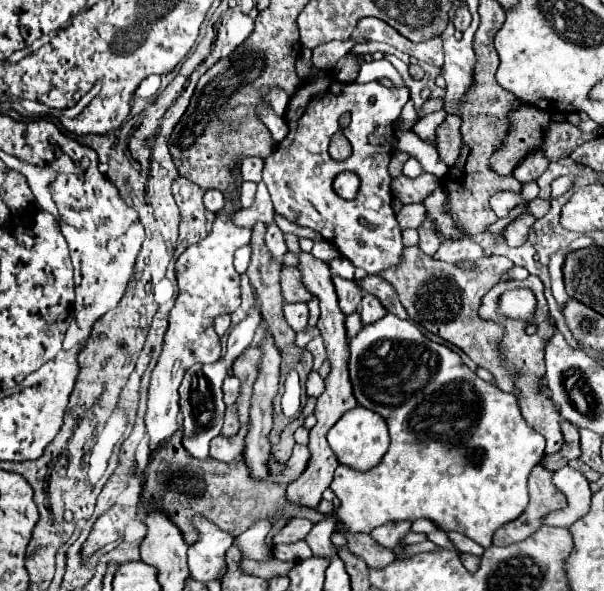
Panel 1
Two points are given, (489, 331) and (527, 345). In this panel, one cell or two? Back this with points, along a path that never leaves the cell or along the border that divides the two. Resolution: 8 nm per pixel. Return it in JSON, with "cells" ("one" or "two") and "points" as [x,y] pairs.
{"cells":"two","points":[[481,305],[479,307],[481,319],[493,320],[505,326],[505,334],[499,349],[505,363],[515,370]]}

